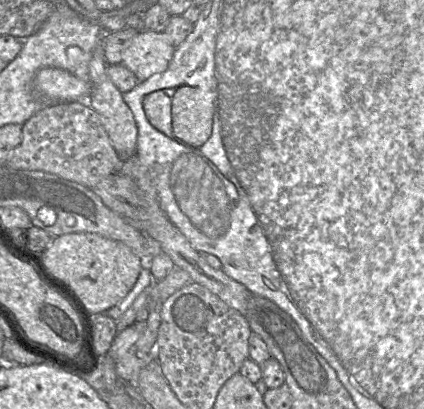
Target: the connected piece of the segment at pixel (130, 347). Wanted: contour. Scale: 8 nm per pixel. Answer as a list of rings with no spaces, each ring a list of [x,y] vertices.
[[[136,321],[118,333],[109,350],[115,362],[116,374],[134,387],[140,371],[155,359],[158,331],[152,331],[146,321]]]

